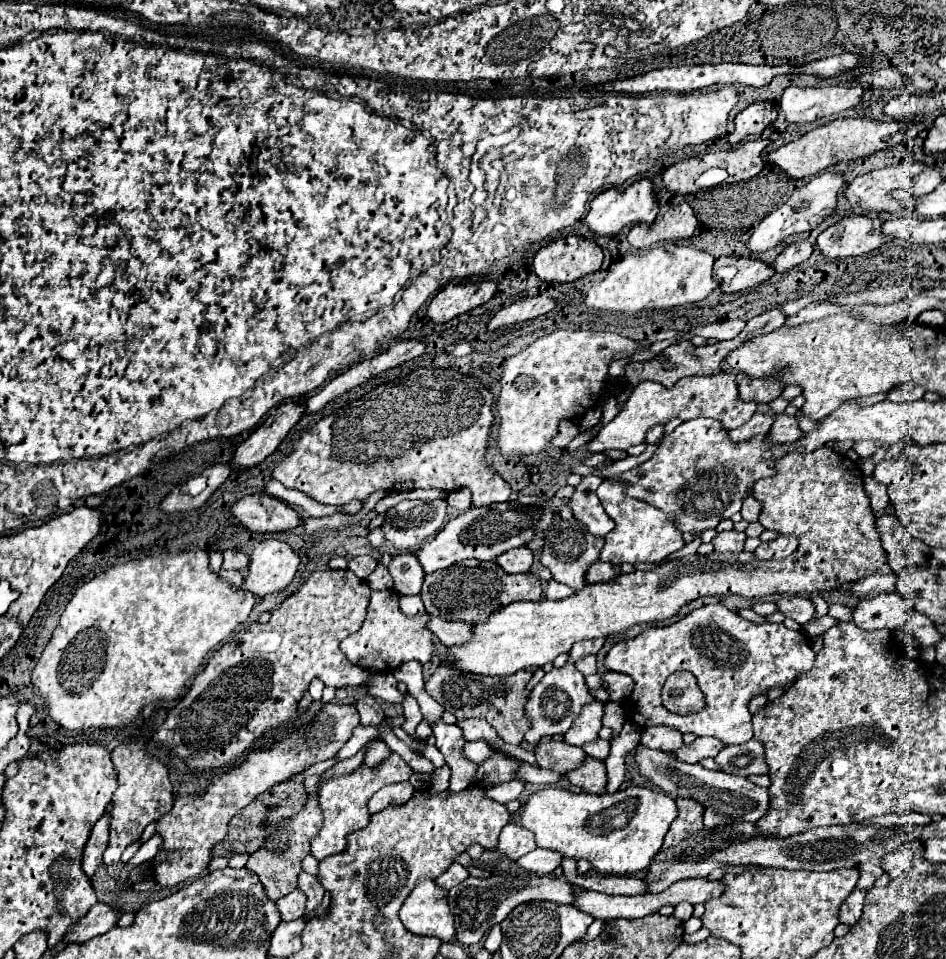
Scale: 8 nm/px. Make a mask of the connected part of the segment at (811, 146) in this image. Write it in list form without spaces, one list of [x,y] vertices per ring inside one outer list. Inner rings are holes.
[[[840,118],[834,120],[826,126],[820,126],[812,132],[806,132],[802,138],[784,144],[768,154],[768,162],[782,168],[790,178],[810,178],[816,176],[818,172],[844,162],[844,160],[854,160],[854,158],[866,158],[878,150],[884,150],[888,146],[896,146],[900,142],[900,136],[904,136],[906,126],[902,124],[902,134],[900,134],[900,124],[898,122],[876,122],[868,118]]]

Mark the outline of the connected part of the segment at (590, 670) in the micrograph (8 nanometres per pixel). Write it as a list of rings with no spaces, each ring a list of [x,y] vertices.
[[[586,656],[586,658],[582,658],[582,660],[576,662],[576,668],[578,668],[584,676],[596,674],[596,658],[594,658],[594,656]]]

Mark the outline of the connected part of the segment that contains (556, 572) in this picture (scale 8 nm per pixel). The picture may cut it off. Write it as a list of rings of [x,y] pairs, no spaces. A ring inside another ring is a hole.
[[[552,524],[548,532],[544,532],[544,548],[540,562],[552,572],[554,580],[560,584],[570,586],[574,592],[580,592],[588,582],[584,582],[584,574],[592,562],[600,560],[600,550],[604,546],[602,538],[592,536],[588,530],[584,530],[580,524]]]

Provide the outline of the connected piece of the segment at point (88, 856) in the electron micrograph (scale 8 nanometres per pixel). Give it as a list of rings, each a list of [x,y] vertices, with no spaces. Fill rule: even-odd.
[[[106,812],[92,828],[92,834],[86,842],[84,848],[84,858],[82,858],[82,868],[88,878],[92,878],[96,866],[102,862],[102,854],[108,846],[108,830],[110,830],[110,812]]]

